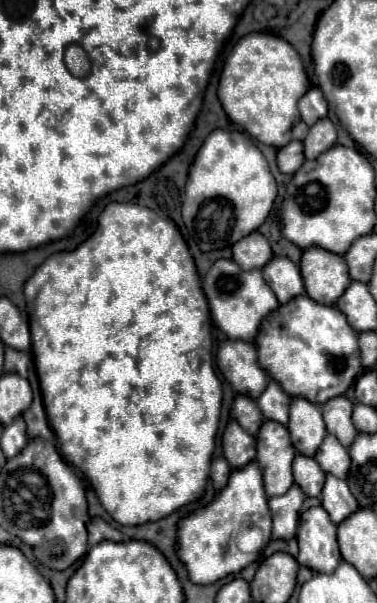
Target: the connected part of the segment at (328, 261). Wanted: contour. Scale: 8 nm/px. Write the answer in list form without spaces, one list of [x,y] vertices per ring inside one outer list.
[[[305,250],[303,258],[301,258],[301,276],[305,282],[305,292],[309,298],[313,298],[315,302],[321,304],[335,304],[341,294],[345,292],[345,288],[351,284],[349,278],[349,268],[345,266],[343,256],[339,254],[329,254],[327,250]]]

